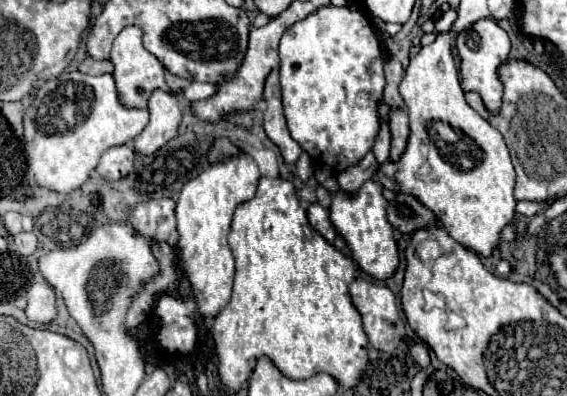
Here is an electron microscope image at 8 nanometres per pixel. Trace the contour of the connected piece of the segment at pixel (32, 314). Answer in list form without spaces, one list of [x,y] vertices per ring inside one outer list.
[[[44,280],[34,282],[26,290],[26,318],[32,322],[50,322],[56,318],[54,288]]]

